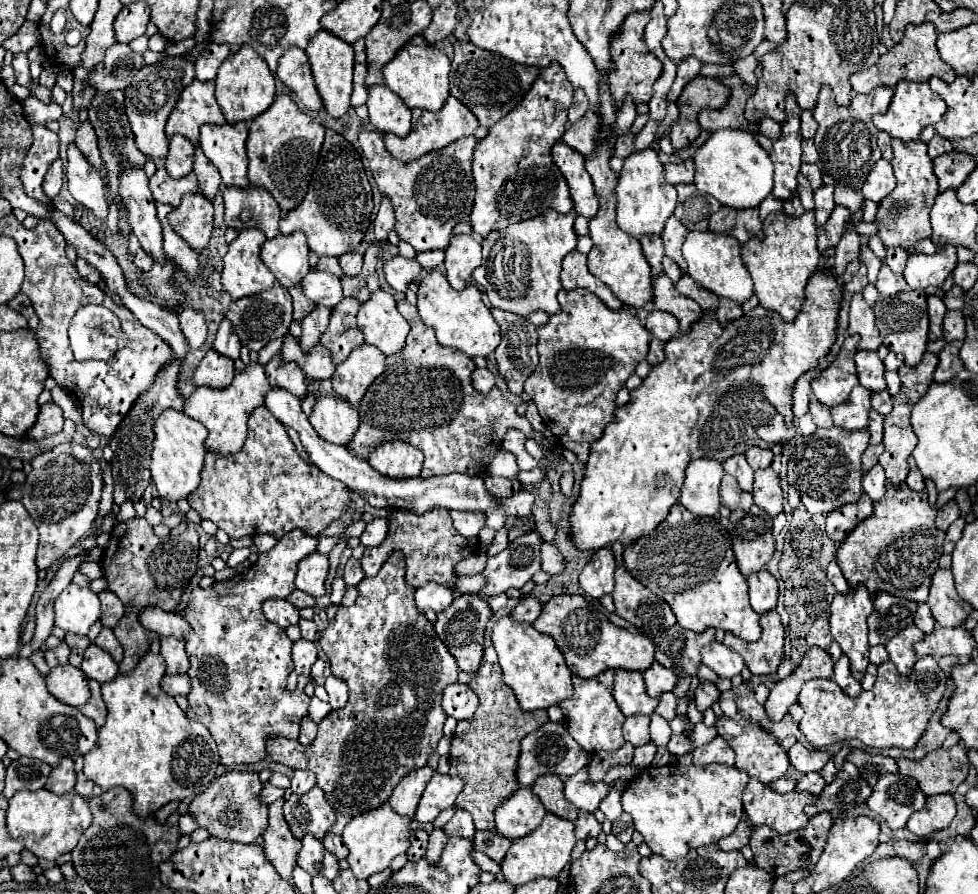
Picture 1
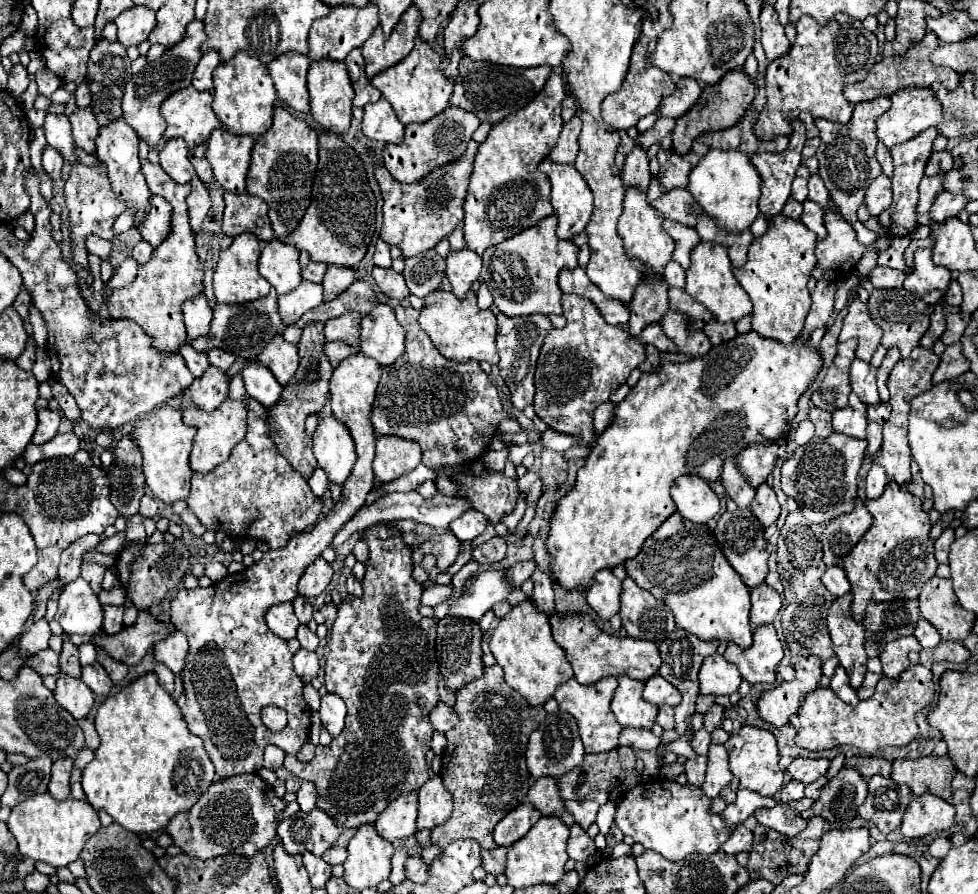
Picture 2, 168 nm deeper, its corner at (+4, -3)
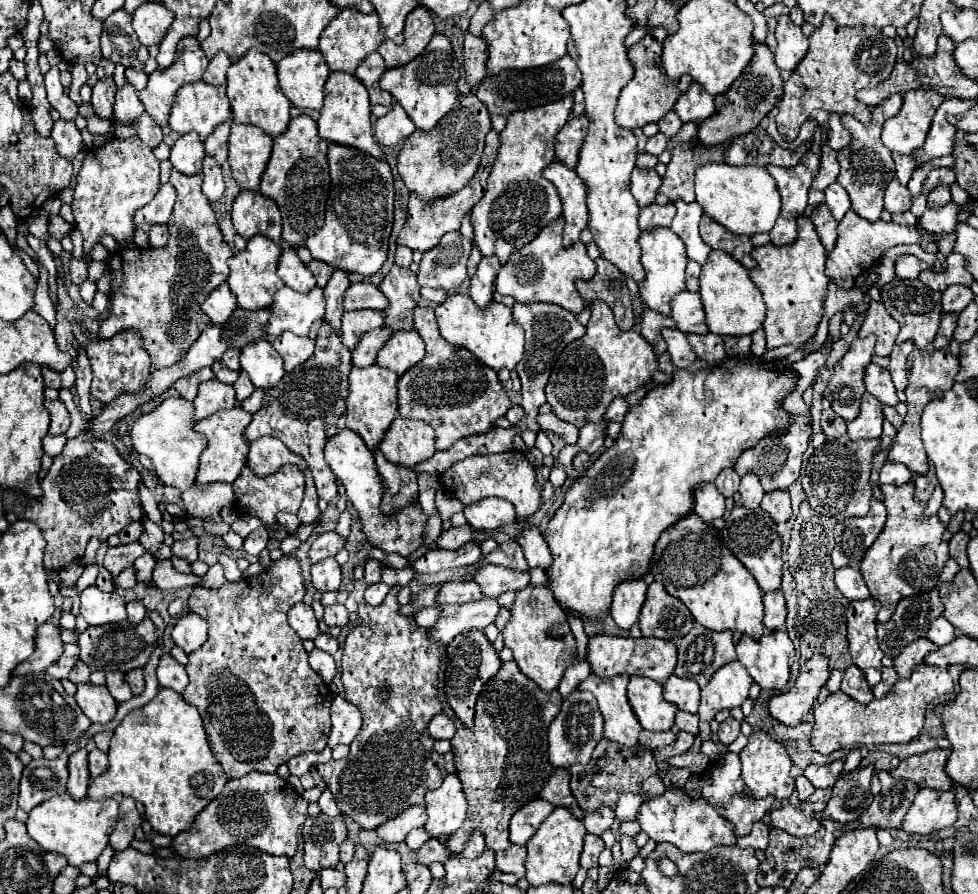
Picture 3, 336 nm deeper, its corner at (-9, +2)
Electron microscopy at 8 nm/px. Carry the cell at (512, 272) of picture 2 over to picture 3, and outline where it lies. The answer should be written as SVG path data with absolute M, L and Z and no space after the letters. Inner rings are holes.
M559 217L551 221L545 229L541 229L541 233L533 241L529 241L529 245L517 249L517 253L509 257L509 261L501 267L501 273L497 275L497 293L511 295L517 303L555 303L571 313L581 313L585 309L585 301L577 293L575 281L591 279L595 275L595 261L589 259L587 249L581 241L571 247L563 247L563 227L565 219Z

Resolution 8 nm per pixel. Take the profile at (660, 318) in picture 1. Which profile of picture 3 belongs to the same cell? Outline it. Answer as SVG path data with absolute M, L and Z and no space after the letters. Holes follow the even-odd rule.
M663 329L663 339L665 339L667 351L677 367L689 367L697 359L689 341L685 339L685 333L681 333L679 329Z

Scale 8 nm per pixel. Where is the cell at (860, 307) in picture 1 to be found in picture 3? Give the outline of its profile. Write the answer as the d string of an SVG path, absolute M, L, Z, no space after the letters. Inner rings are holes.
M871 301L867 309L867 317L859 329L859 337L877 335L875 343L875 355L887 357L895 345L895 337L899 333L899 323L885 311L885 307L879 301Z

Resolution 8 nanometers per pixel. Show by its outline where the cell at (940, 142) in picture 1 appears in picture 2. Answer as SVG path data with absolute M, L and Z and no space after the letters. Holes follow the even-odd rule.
M932 152L928 166L926 166L926 176L936 176L936 174L946 174L952 168L952 156L950 152Z

